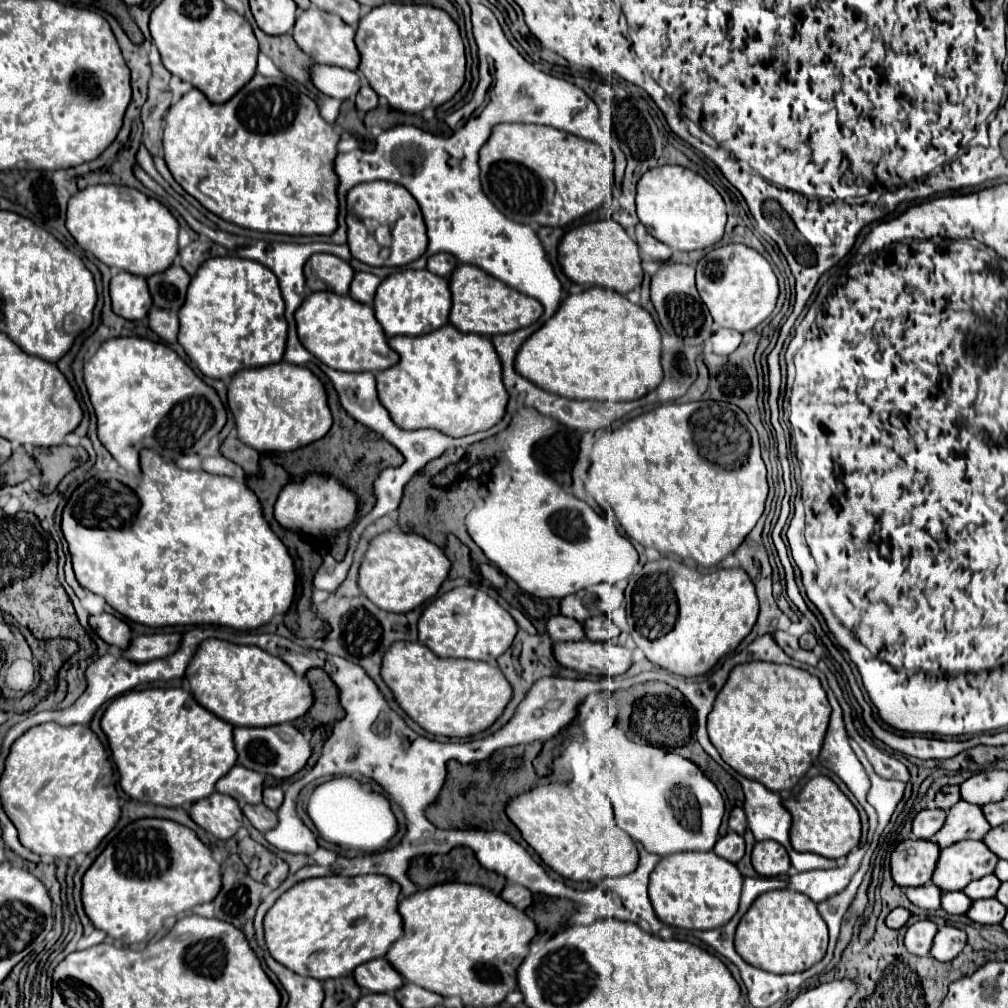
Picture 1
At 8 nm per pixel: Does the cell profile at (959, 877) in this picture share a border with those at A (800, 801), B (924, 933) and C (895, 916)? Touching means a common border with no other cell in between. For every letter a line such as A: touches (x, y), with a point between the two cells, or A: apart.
A: apart
B: apart
C: apart

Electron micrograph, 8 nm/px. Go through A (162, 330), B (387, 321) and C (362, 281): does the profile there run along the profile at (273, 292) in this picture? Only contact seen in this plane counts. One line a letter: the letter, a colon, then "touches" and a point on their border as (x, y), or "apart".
A: touches (179, 326)
B: apart
C: apart

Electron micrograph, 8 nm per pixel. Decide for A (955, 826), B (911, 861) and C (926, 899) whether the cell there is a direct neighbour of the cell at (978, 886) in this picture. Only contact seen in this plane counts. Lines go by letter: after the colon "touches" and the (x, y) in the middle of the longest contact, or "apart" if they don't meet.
A: apart
B: apart
C: apart

